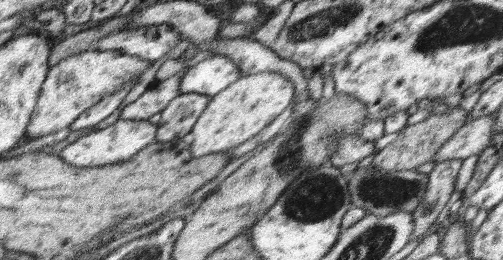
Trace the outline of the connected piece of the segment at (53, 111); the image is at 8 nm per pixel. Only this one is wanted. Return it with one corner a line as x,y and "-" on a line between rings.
116,49
84,51
59,61
49,69
41,85
39,98
25,129
24,141
27,137
30,140
44,137
72,125
82,112
98,103
101,98
117,92
130,81
138,82
142,72
148,69
148,64
150,66
153,62

